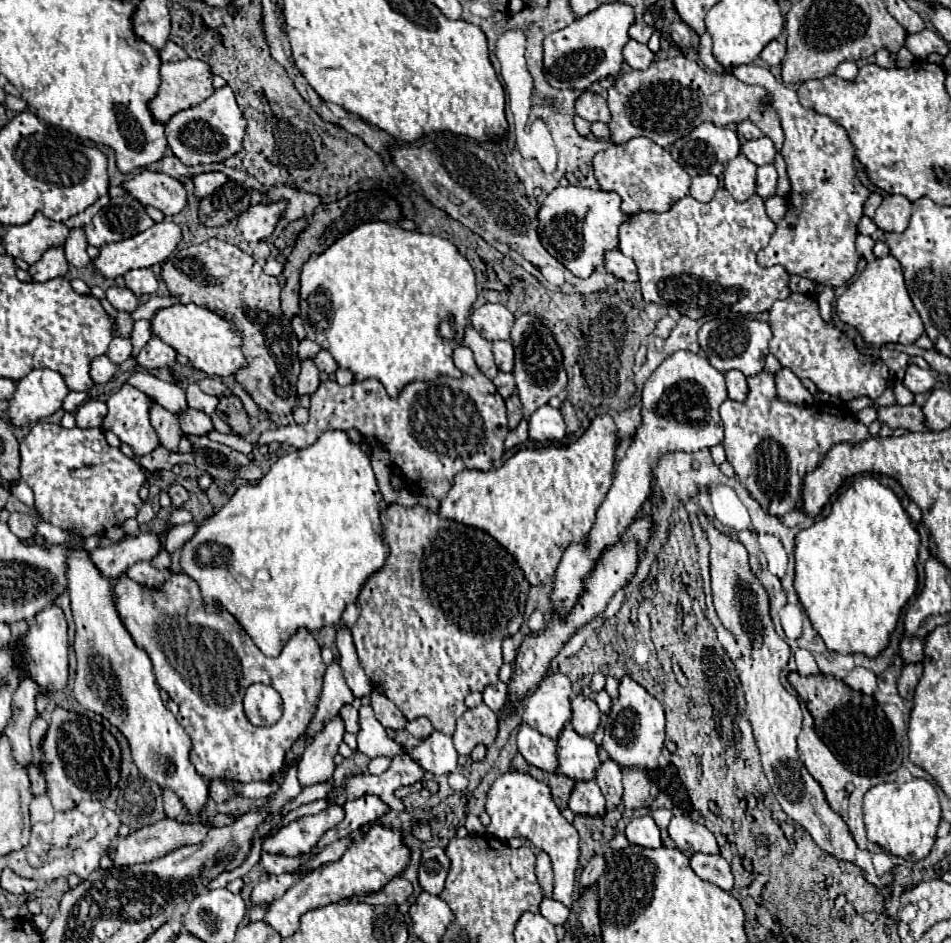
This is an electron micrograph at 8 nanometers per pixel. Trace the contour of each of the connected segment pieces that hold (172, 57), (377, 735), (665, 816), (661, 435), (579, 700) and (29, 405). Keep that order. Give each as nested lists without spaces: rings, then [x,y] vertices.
[[[169,41],[169,43],[159,51],[159,55],[161,55],[161,61],[163,61],[163,63],[181,61],[181,59],[187,57],[187,53],[185,53],[177,43],[173,43],[173,41]]]
[[[361,707],[359,709],[359,725],[361,731],[357,733],[359,737],[359,751],[363,751],[367,757],[379,757],[385,755],[393,759],[393,755],[405,751],[401,745],[391,741],[385,733],[385,727],[375,719],[371,707]]]
[[[651,809],[649,815],[655,819],[655,823],[659,825],[659,829],[663,831],[663,843],[669,843],[669,837],[665,835],[665,827],[667,827],[667,823],[669,823],[669,817],[673,817],[671,809]]]
[[[677,351],[669,355],[657,371],[649,377],[643,387],[643,425],[627,449],[625,457],[617,463],[613,483],[605,495],[605,501],[599,505],[595,523],[585,539],[585,543],[571,543],[555,571],[553,589],[549,593],[551,611],[567,617],[585,591],[585,581],[593,567],[599,563],[605,549],[613,547],[631,521],[635,519],[641,503],[647,499],[651,489],[651,467],[657,455],[679,449],[679,451],[699,451],[703,447],[713,447],[723,441],[723,423],[719,415],[721,403],[727,399],[725,377],[719,373],[705,357],[691,351]]]
[[[577,695],[573,701],[571,701],[571,711],[573,711],[573,729],[579,733],[579,735],[585,735],[585,737],[591,737],[597,727],[599,727],[599,721],[601,721],[601,711],[597,707],[597,703],[589,697],[583,697],[583,695]]]
[[[33,369],[27,377],[15,381],[15,393],[5,411],[13,429],[27,427],[39,419],[51,417],[61,409],[69,389],[57,371]]]

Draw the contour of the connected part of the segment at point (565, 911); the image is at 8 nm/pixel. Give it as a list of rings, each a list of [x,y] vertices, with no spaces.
[[[545,898],[539,908],[541,914],[554,926],[564,925],[570,914],[569,908],[552,898]]]

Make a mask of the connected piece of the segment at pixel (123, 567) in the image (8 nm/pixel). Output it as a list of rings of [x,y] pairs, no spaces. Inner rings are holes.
[[[139,533],[135,537],[127,537],[111,547],[99,547],[91,553],[93,563],[107,579],[117,579],[117,575],[125,573],[137,561],[149,561],[161,549],[161,539],[155,533]]]

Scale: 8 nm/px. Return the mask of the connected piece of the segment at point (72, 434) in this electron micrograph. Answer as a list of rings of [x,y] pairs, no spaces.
[[[39,421],[27,437],[21,441],[21,479],[33,489],[35,493],[35,505],[41,511],[41,517],[57,527],[77,527],[83,535],[99,533],[103,537],[103,531],[107,531],[113,525],[121,525],[125,519],[135,517],[141,499],[139,499],[139,487],[149,477],[141,471],[141,467],[125,457],[119,449],[111,447],[105,441],[105,435],[101,429],[65,429],[63,425],[55,425],[49,421]]]

